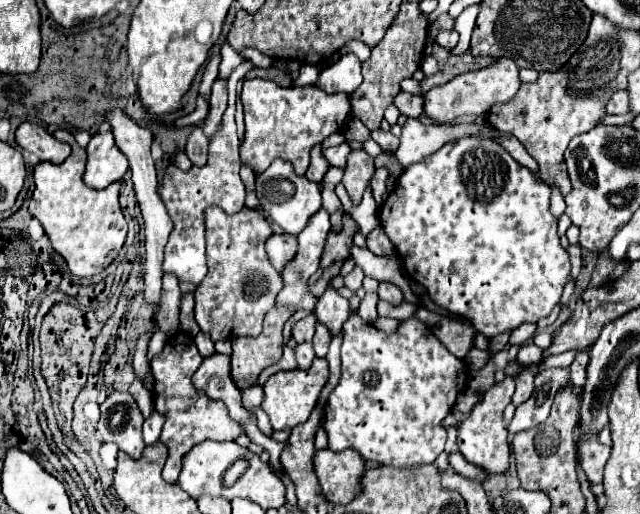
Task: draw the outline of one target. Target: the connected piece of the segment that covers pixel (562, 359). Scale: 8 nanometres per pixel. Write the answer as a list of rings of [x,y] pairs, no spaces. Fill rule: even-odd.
[[[591,346],[583,348],[583,349],[579,349],[579,350],[572,350],[572,351],[567,351],[567,352],[563,352],[560,353],[558,355],[551,355],[550,357],[547,357],[546,359],[543,360],[543,362],[541,362],[538,366],[537,366],[537,370],[538,373],[552,368],[552,367],[566,367],[569,366],[574,358],[577,352],[579,351],[587,351],[588,349],[590,349]]]

